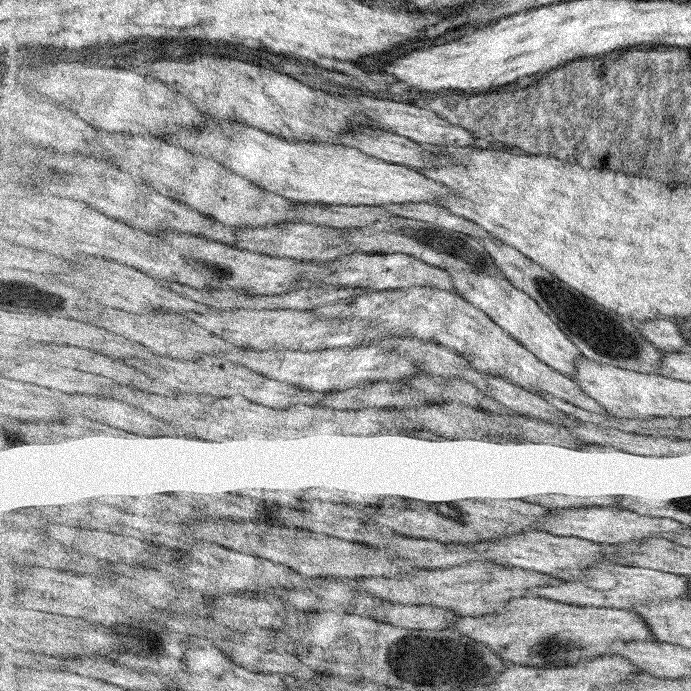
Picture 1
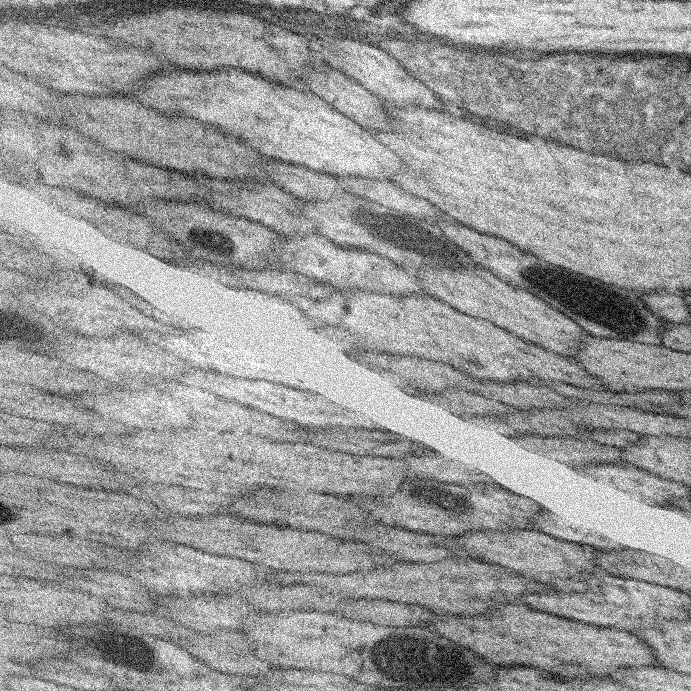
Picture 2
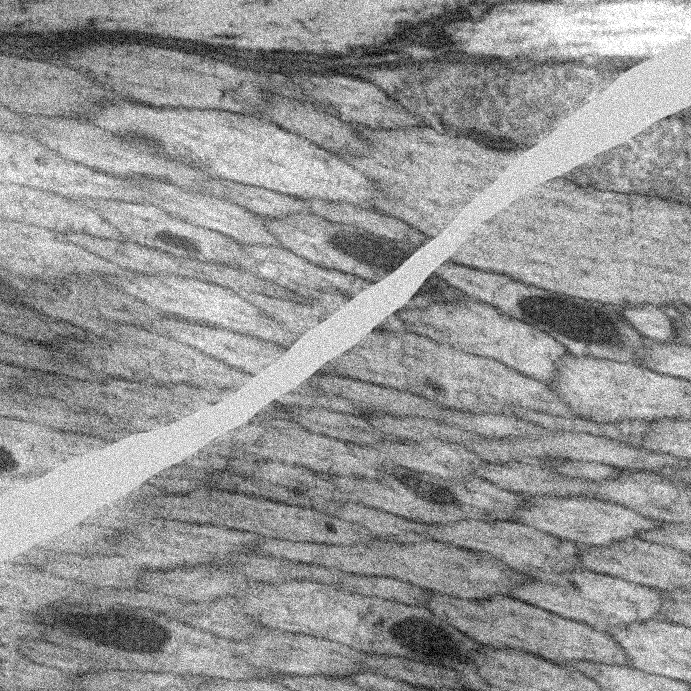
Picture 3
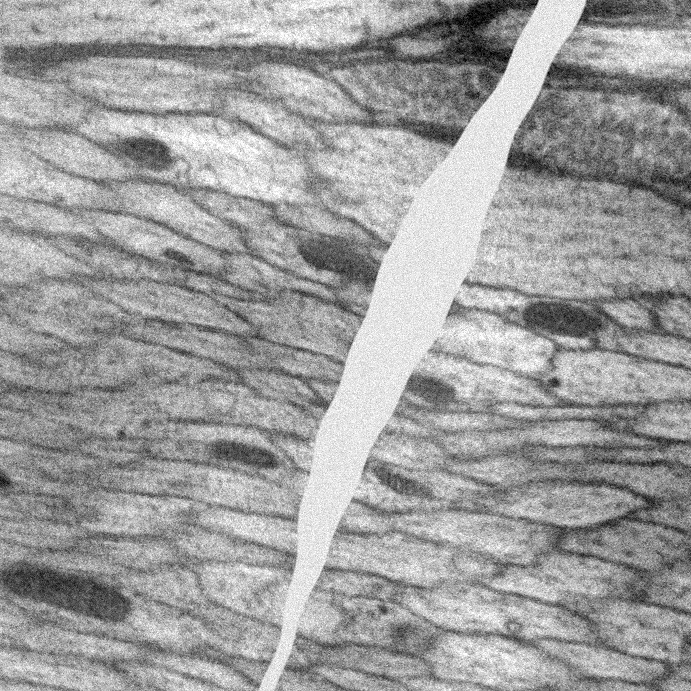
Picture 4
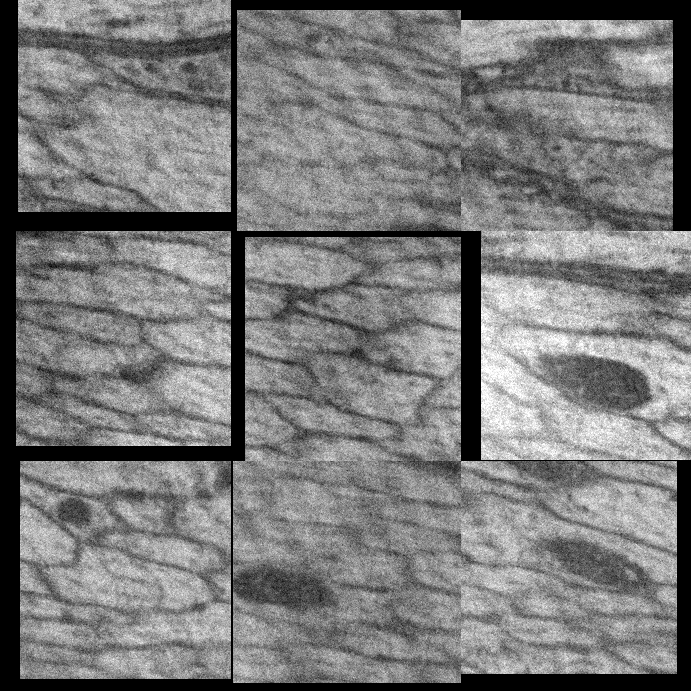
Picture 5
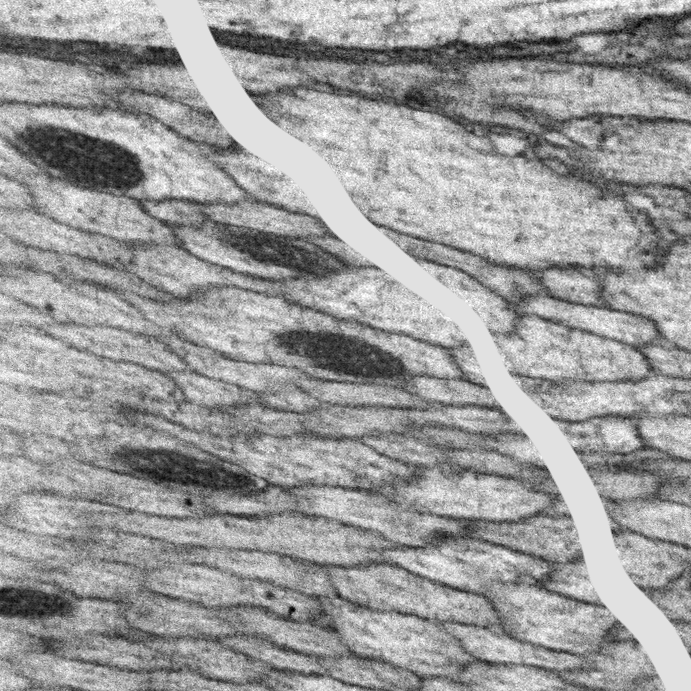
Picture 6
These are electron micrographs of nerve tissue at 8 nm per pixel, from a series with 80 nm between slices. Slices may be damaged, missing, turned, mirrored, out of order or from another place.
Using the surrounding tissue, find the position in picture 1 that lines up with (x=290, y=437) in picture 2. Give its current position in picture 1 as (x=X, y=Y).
(x=273, y=398)

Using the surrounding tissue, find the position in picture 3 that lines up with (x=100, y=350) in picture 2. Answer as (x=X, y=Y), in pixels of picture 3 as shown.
(x=96, y=306)

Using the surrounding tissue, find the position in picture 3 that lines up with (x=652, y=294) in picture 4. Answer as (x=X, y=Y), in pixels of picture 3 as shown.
(x=661, y=298)

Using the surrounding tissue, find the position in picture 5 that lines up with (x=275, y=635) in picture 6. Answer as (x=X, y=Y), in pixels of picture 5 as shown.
(x=66, y=386)

